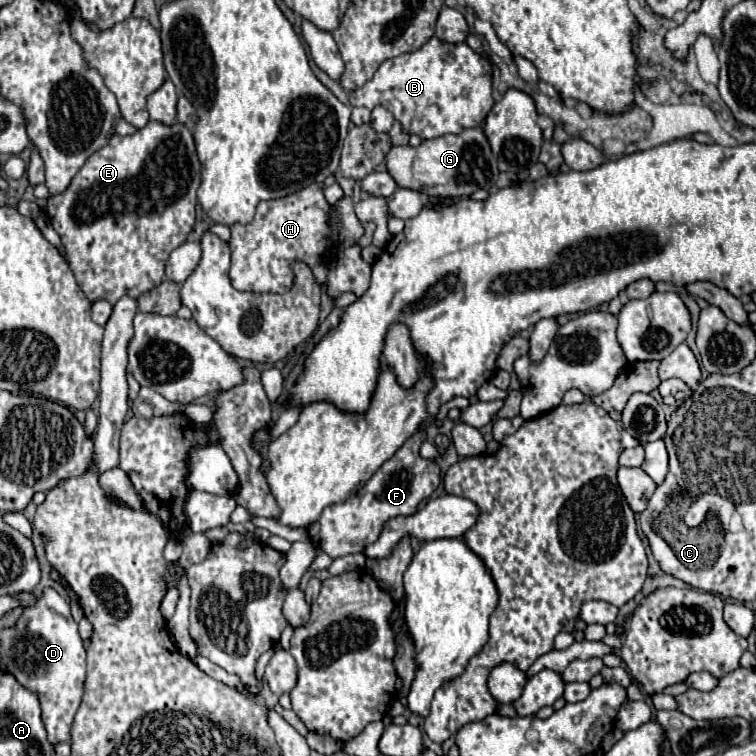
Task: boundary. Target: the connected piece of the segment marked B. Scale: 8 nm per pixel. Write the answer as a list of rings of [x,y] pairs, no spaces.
[[[432,37],[424,47],[384,61],[376,75],[368,83],[364,83],[364,87],[352,91],[350,103],[362,105],[366,109],[374,109],[376,105],[386,107],[394,115],[394,119],[402,123],[404,131],[414,133],[420,139],[434,139],[446,133],[460,133],[466,127],[478,127],[494,105],[492,65],[486,57],[472,51],[466,43],[444,43],[438,37]]]

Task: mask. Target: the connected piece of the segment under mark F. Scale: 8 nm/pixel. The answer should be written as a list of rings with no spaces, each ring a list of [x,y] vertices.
[[[426,433],[412,435],[396,453],[390,457],[372,477],[370,481],[350,499],[342,503],[328,505],[320,519],[320,541],[318,547],[324,549],[330,557],[342,557],[348,553],[362,553],[364,547],[376,543],[382,533],[384,523],[394,517],[414,515],[418,505],[426,501],[440,485],[440,467],[432,459],[420,457],[420,445],[426,439]]]

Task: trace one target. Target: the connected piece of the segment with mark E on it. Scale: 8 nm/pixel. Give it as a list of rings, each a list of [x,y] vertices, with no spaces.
[[[150,121],[134,135],[112,135],[106,147],[88,157],[64,193],[48,197],[46,215],[64,243],[76,283],[92,303],[104,299],[114,305],[124,295],[140,297],[162,283],[168,255],[186,241],[194,227],[198,187],[200,161],[196,159],[192,133],[182,123],[166,127]]]

